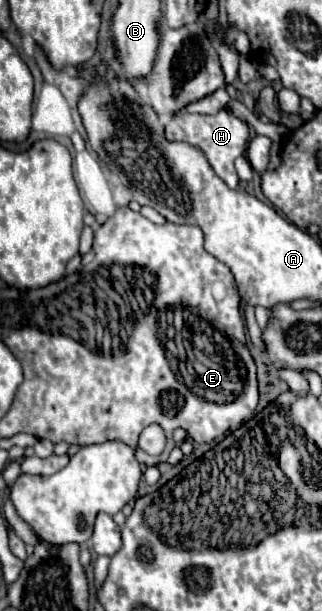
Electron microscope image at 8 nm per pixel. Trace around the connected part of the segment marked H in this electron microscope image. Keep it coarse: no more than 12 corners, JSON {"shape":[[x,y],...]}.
{"shape":[[228,110],[178,114],[166,138],[196,144],[216,174],[238,188],[234,160],[246,154],[248,126]]}

